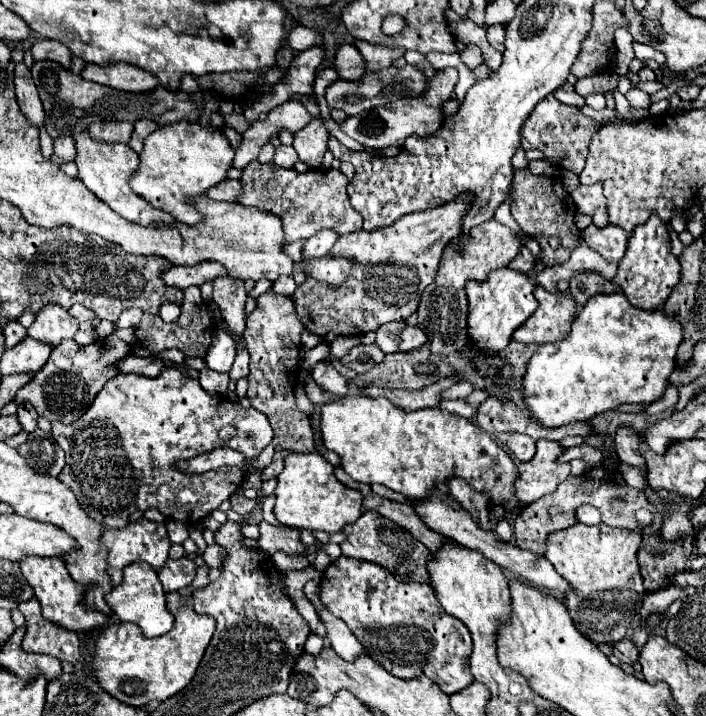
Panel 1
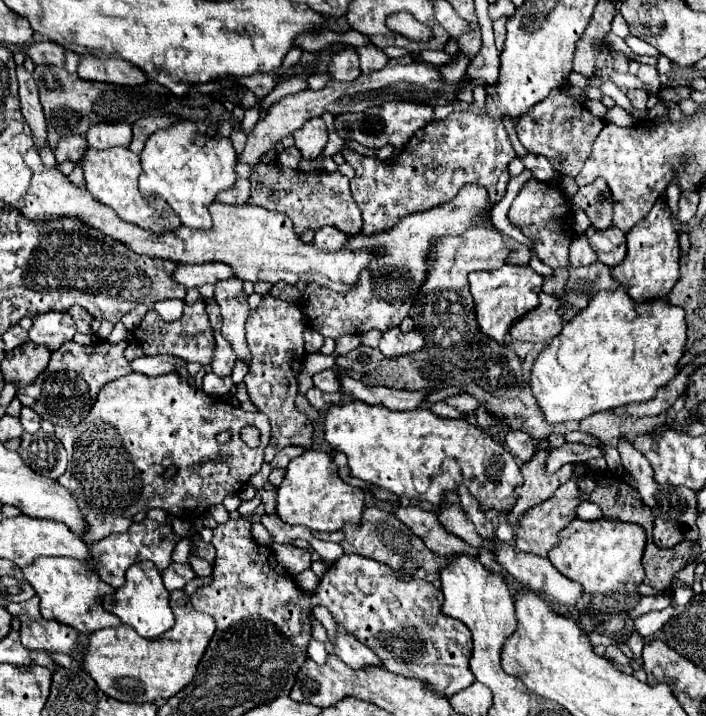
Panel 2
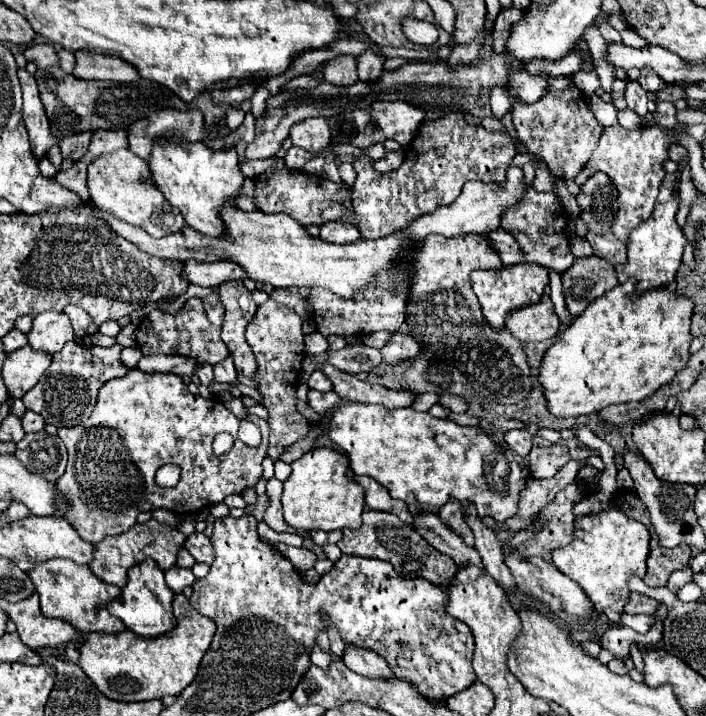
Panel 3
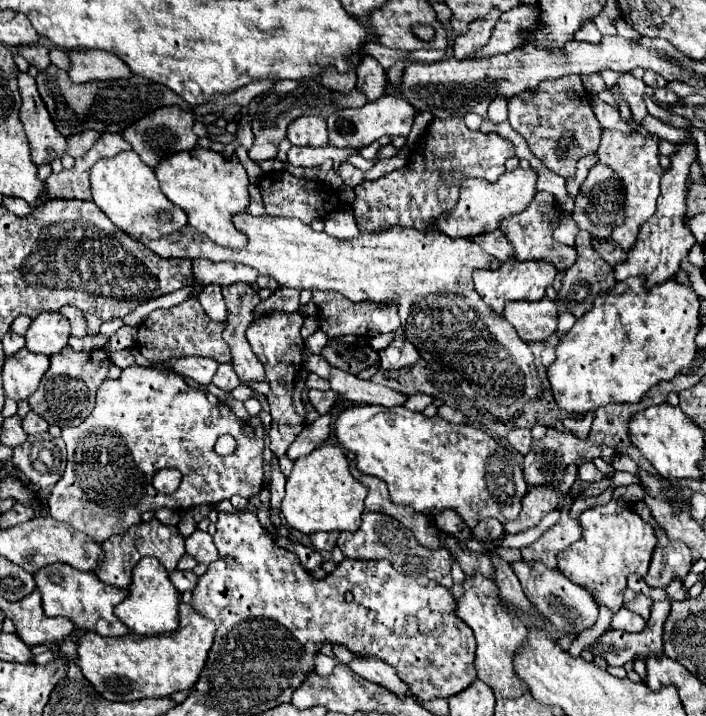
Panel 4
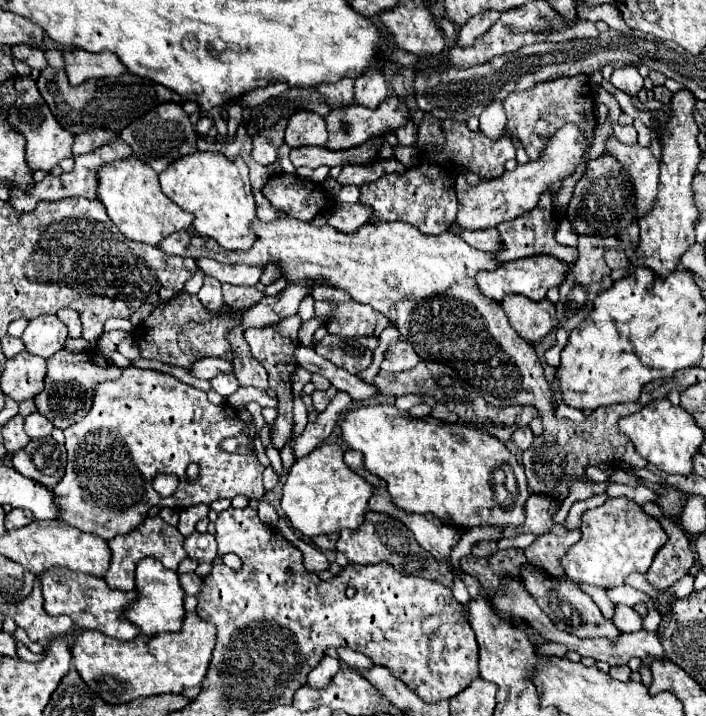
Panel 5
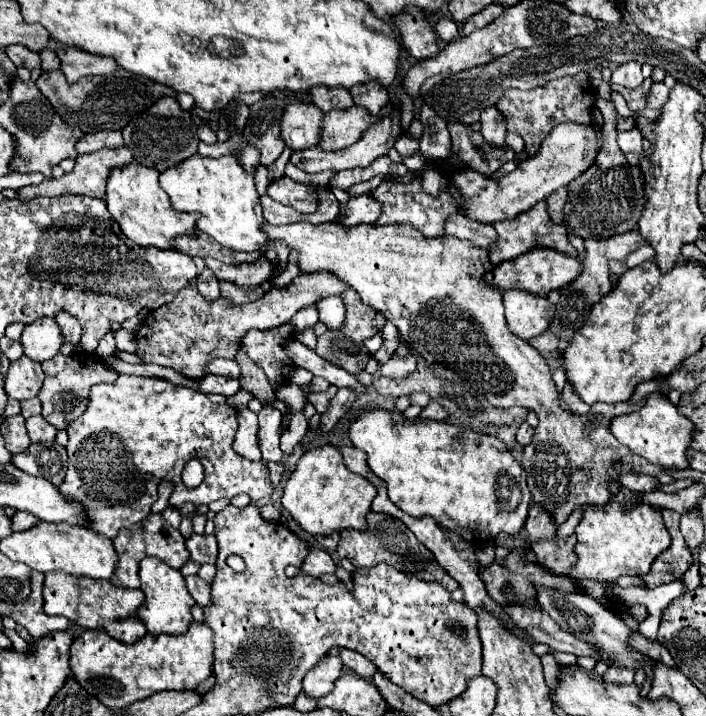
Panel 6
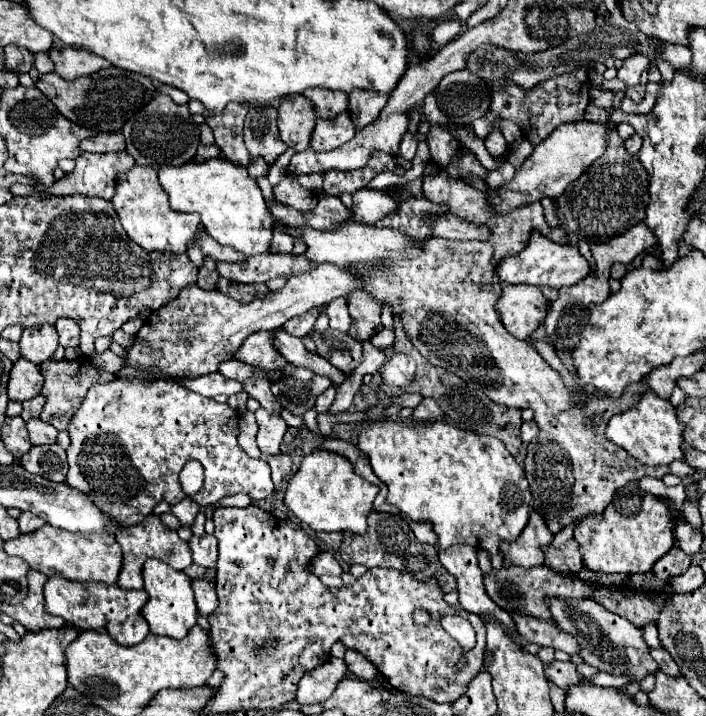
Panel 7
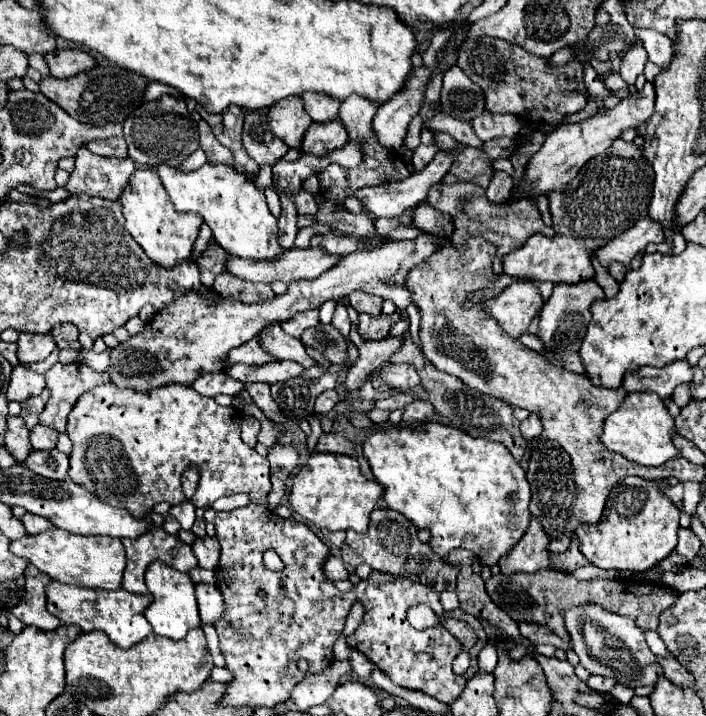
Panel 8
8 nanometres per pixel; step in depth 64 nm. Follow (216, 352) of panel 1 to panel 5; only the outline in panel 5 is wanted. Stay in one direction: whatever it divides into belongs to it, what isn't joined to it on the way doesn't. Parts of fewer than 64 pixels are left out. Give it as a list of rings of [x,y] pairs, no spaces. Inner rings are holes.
[[[220,374],[220,376],[212,378],[210,384],[212,384],[212,388],[214,388],[216,392],[220,392],[224,398],[228,398],[230,394],[234,394],[234,392],[238,390],[238,380],[236,380],[234,374]]]

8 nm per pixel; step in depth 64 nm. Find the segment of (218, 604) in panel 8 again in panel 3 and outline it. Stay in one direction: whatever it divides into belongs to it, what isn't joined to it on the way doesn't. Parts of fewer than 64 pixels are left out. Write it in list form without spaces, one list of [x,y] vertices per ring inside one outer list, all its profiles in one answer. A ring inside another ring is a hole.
[[[174,566],[174,568],[170,568],[170,570],[166,572],[166,584],[168,584],[176,594],[180,594],[186,586],[192,586],[194,580],[196,580],[196,576],[194,576],[192,570],[188,570],[188,568],[178,568],[178,566]]]

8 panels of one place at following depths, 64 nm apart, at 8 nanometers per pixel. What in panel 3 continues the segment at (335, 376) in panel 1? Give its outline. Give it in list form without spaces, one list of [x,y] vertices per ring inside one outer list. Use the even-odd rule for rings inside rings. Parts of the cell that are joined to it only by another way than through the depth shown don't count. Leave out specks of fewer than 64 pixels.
[[[312,372],[308,378],[308,386],[312,390],[320,390],[320,392],[330,392],[332,390],[332,382],[322,374],[322,372]]]

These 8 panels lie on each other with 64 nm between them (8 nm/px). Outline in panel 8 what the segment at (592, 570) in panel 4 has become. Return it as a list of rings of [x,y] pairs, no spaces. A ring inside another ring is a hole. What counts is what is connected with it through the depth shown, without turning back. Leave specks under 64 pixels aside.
[[[626,476],[616,484],[604,506],[600,524],[576,528],[582,554],[598,568],[604,570],[630,570],[646,572],[660,564],[678,544],[680,508],[664,494],[670,484],[666,480],[646,480],[640,476]]]

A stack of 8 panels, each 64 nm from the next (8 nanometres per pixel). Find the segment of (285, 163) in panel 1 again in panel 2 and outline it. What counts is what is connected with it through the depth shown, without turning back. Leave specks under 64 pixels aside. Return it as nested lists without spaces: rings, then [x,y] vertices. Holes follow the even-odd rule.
[[[296,146],[286,148],[286,150],[278,156],[278,162],[280,162],[282,166],[286,166],[286,168],[298,168],[300,160],[302,160],[302,152],[300,152]]]

